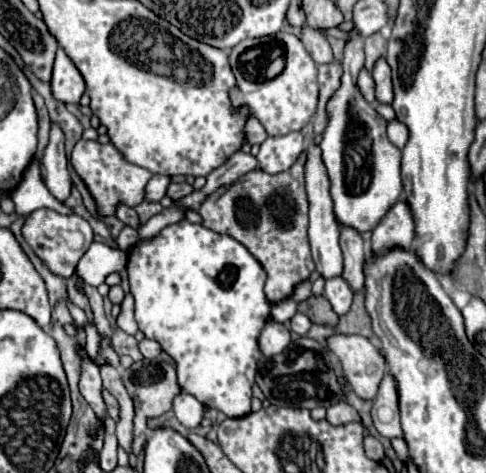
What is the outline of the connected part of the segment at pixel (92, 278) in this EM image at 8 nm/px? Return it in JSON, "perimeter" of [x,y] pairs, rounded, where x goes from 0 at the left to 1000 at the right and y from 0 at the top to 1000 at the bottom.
{"perimeter":[[[189,512],[177,537],[165,545],[156,571],[185,605],[206,605],[230,575],[247,575],[259,562],[259,533],[218,520],[214,512]]]}

